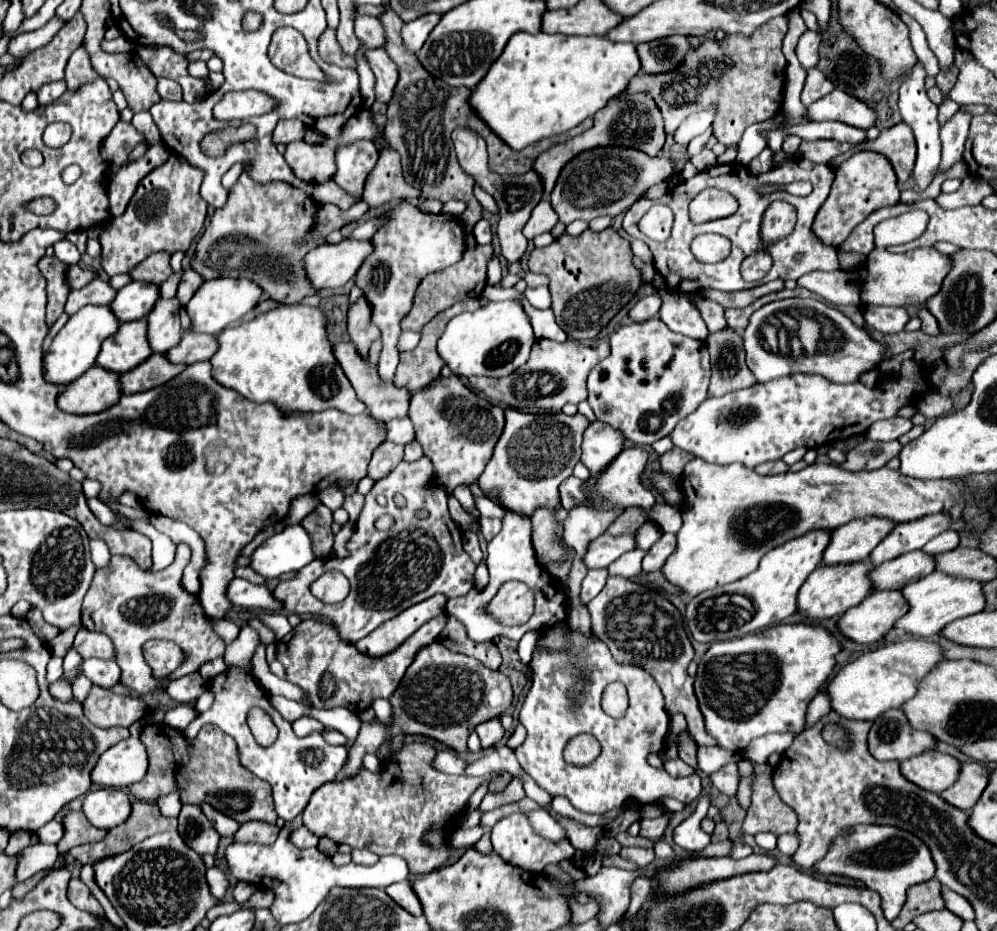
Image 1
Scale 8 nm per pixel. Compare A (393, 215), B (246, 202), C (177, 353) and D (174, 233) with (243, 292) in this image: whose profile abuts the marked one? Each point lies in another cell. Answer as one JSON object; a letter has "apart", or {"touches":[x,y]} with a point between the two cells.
{"A":"apart","B":{"touches":[238,277]},"C":{"touches":[203,333]},"D":"apart"}

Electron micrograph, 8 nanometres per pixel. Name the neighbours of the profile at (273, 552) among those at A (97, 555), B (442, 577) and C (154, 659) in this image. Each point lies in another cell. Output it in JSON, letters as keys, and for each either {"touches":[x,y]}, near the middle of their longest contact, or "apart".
{"A":"apart","B":{"touches":[306,564]},"C":"apart"}

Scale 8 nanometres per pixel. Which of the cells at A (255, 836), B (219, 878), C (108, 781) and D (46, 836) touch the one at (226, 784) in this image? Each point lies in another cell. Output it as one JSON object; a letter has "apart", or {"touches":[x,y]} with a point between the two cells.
{"A":{"touches":[258,820]},"B":"apart","C":{"touches":[147,758]},"D":"apart"}

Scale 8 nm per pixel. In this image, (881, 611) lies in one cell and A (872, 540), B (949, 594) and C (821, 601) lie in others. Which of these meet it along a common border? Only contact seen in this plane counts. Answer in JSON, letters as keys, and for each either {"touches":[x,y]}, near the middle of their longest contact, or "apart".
{"A":"apart","B":{"touches":[906,610]},"C":{"touches":[854,605]}}

